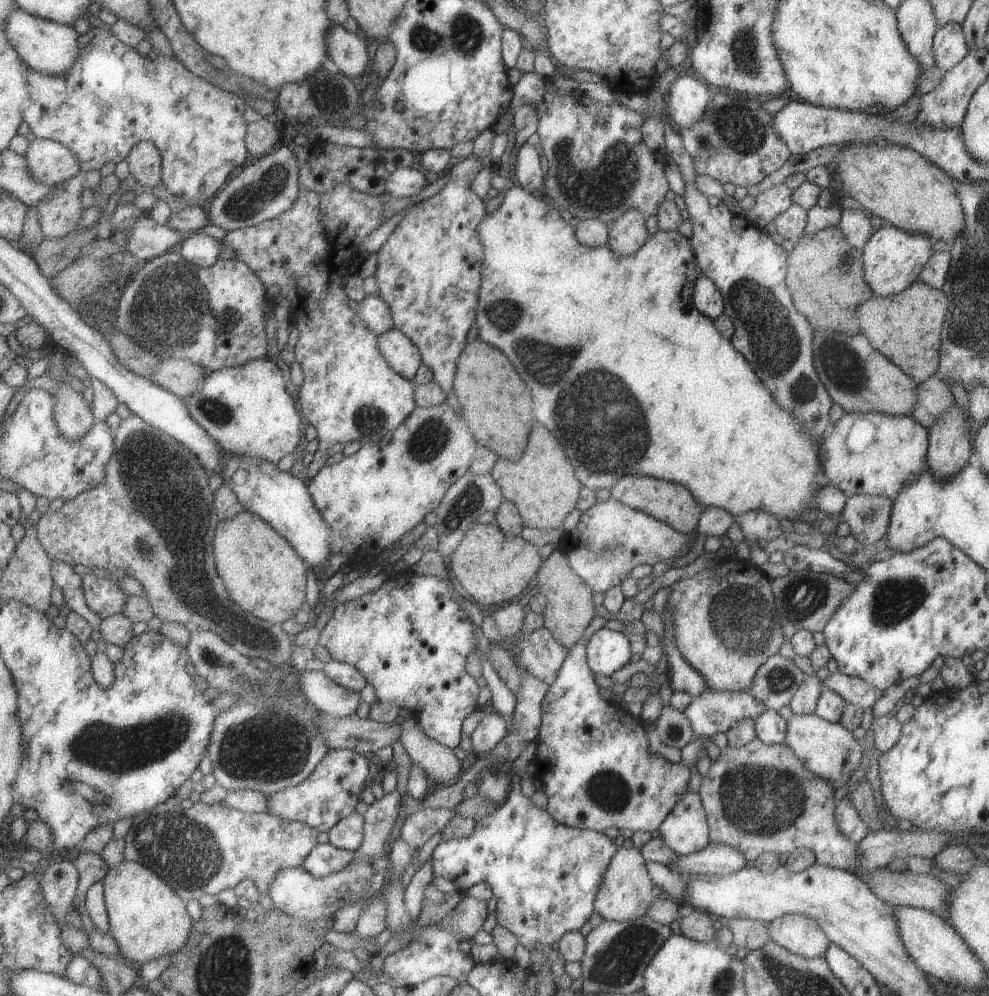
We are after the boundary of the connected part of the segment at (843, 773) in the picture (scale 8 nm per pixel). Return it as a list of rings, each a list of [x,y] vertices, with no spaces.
[[[792,714],[786,720],[785,745],[787,745],[799,762],[811,774],[827,780],[835,791],[842,786],[847,776],[855,772],[862,757],[861,742],[855,740],[849,732],[839,723],[829,722],[813,714]]]

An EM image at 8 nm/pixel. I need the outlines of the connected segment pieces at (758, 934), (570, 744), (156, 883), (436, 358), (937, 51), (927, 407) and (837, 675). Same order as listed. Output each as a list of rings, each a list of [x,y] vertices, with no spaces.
[[[732,917],[729,919],[727,928],[731,931],[732,943],[737,948],[745,948],[745,950],[751,951],[768,942],[766,924],[757,920]]]
[[[592,618],[585,629],[585,636],[571,648],[557,680],[550,685],[543,699],[543,726],[536,742],[532,772],[548,796],[549,814],[565,826],[595,832],[603,832],[611,826],[617,830],[629,828],[632,831],[655,832],[671,808],[681,800],[681,794],[687,790],[689,771],[685,765],[672,763],[663,754],[650,750],[643,730],[643,720],[635,718],[617,703],[603,700],[599,695],[599,687],[593,681],[593,672],[588,666],[587,642],[604,624],[603,618]]]
[[[124,859],[103,880],[106,906],[110,917],[110,933],[127,961],[147,964],[179,953],[193,933],[193,918],[181,896],[153,870],[136,861]]]
[[[470,154],[451,169],[449,182],[436,195],[415,205],[386,243],[377,251],[378,267],[375,277],[379,289],[377,294],[391,306],[395,325],[420,348],[423,362],[434,372],[434,381],[441,384],[445,395],[454,390],[461,353],[470,343],[469,331],[476,322],[479,298],[483,284],[483,262],[485,246],[479,236],[479,226],[485,220],[486,201],[471,190],[471,181],[485,168],[483,158]]]
[[[947,22],[938,28],[931,42],[935,64],[945,71],[955,66],[969,51],[965,47],[961,25],[955,22]]]
[[[935,374],[918,383],[915,393],[916,400],[909,417],[927,430],[944,411],[947,411],[951,405],[955,405],[949,387]]]
[[[840,671],[829,673],[822,680],[822,686],[824,690],[831,690],[842,696],[846,703],[861,706],[863,709],[872,707],[882,695],[881,690],[867,684],[867,681],[850,677]]]

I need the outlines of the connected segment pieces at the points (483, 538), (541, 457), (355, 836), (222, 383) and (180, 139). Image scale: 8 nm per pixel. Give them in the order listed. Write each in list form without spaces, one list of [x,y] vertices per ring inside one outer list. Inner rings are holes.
[[[474,524],[451,555],[451,571],[480,606],[514,602],[534,584],[544,563],[539,547],[520,536],[507,536],[498,524]]]
[[[537,420],[533,422],[531,442],[521,462],[500,458],[492,475],[501,486],[504,498],[519,507],[523,524],[527,528],[561,528],[567,514],[577,508],[579,490],[583,488],[582,482],[577,478],[575,466],[557,436]]]
[[[354,813],[343,818],[329,833],[330,843],[341,849],[359,851],[366,838],[366,819]]]
[[[257,358],[245,366],[221,368],[209,371],[199,386],[200,390],[186,400],[188,410],[196,422],[225,450],[233,455],[246,455],[257,459],[266,459],[279,464],[287,454],[297,454],[301,446],[301,409],[299,401],[287,392],[287,382],[283,370],[272,358]]]
[[[90,26],[90,30],[87,33],[79,35],[77,42],[79,42],[79,60],[73,64],[73,68],[71,68],[65,76],[51,76],[51,74],[37,72],[34,68],[29,69],[31,84],[29,94],[31,94],[31,98],[29,104],[24,109],[24,116],[25,122],[28,124],[35,137],[54,140],[55,142],[61,142],[63,146],[68,146],[75,152],[77,158],[79,158],[82,171],[89,170],[96,172],[100,172],[103,166],[110,162],[113,162],[113,164],[123,162],[128,158],[131,149],[136,144],[139,144],[139,142],[153,141],[164,158],[164,185],[169,189],[169,192],[175,196],[177,201],[185,202],[187,207],[203,206],[209,198],[215,198],[216,194],[230,181],[229,174],[235,174],[235,170],[243,168],[243,164],[246,166],[248,122],[245,118],[245,112],[247,112],[248,101],[242,96],[231,94],[231,92],[225,92],[225,90],[221,90],[219,86],[213,86],[211,82],[207,82],[204,78],[199,78],[199,76],[193,74],[193,72],[189,70],[189,67],[185,66],[177,56],[175,58],[167,58],[167,56],[158,55],[158,57],[153,60],[147,55],[143,56],[139,50],[131,48],[131,46],[127,46],[127,44],[123,44],[121,38],[116,36],[111,29],[107,30],[107,28],[94,28]]]

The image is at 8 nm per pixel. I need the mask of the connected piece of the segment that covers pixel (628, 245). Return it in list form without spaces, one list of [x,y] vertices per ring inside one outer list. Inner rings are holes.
[[[633,209],[611,222],[608,230],[609,250],[613,250],[613,254],[617,256],[635,254],[648,240],[644,223],[646,217],[639,210]]]

